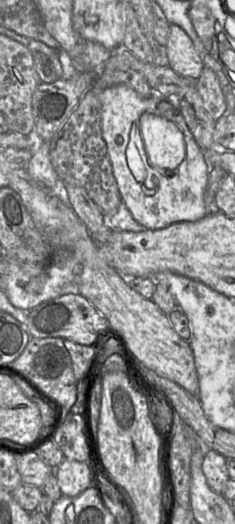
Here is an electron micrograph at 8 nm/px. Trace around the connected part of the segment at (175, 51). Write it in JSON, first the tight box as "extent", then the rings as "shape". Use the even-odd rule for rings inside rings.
{"extent":[166,24,205,80],"shape":[[[170,24],[166,43],[169,66],[180,76],[197,80],[205,67],[189,35],[183,28]]]}

